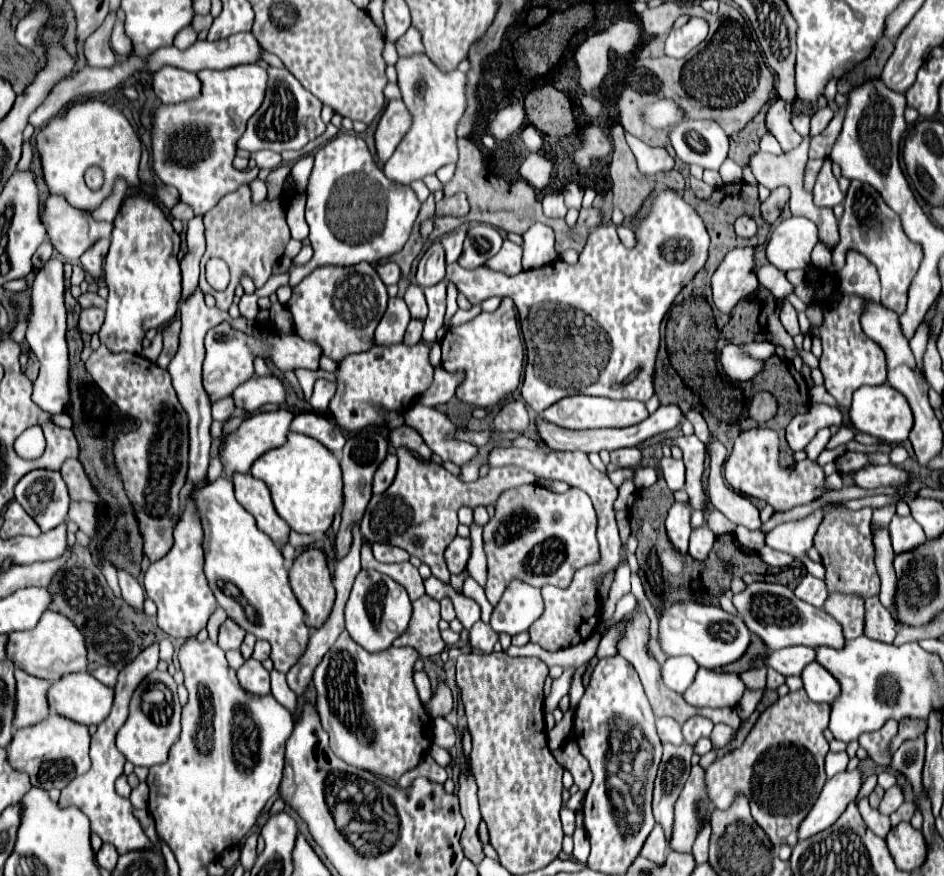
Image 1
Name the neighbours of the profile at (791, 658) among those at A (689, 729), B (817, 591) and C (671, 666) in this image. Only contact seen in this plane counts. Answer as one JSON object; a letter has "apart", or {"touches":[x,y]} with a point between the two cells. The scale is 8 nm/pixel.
{"A":"apart","B":"apart","C":"apart"}

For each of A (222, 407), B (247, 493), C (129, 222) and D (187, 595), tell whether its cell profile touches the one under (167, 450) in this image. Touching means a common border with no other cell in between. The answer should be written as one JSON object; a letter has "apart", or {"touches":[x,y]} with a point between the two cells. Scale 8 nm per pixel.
{"A":"apart","B":"apart","C":{"touches":[119,351]},"D":{"touches":[171,546]}}

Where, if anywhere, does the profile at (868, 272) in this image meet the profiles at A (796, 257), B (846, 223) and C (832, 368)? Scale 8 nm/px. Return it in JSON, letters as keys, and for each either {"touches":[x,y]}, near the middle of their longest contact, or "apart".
{"A":"apart","B":{"touches":[869,261]},"C":{"touches":[854,294]}}

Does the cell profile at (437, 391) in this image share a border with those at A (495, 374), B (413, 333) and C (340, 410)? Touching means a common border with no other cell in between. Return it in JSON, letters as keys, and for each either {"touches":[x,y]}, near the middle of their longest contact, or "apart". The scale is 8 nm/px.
{"A":{"touches":[454,371]},"B":"apart","C":{"touches":[428,387]}}

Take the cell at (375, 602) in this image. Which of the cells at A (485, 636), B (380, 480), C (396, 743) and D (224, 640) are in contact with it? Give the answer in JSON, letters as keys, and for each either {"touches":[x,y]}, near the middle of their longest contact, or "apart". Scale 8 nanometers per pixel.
{"A":"apart","B":"apart","C":{"touches":[364,647]},"D":"apart"}

